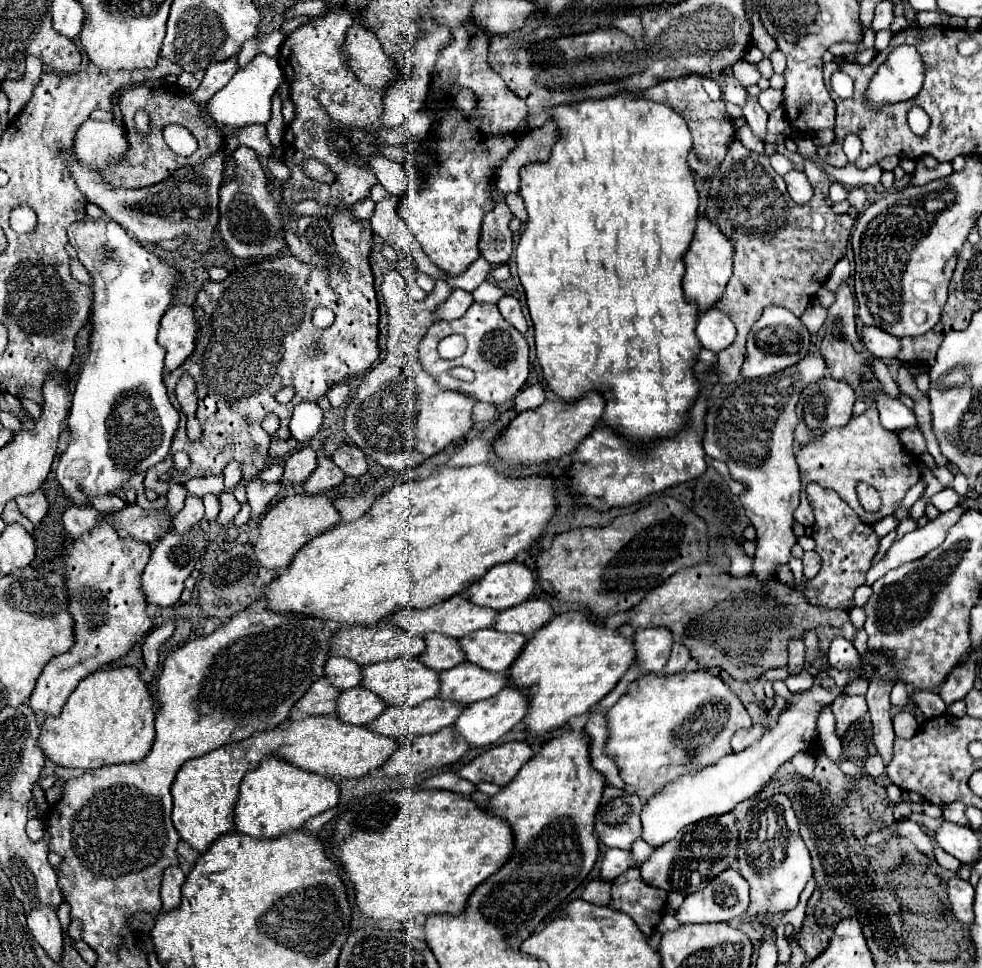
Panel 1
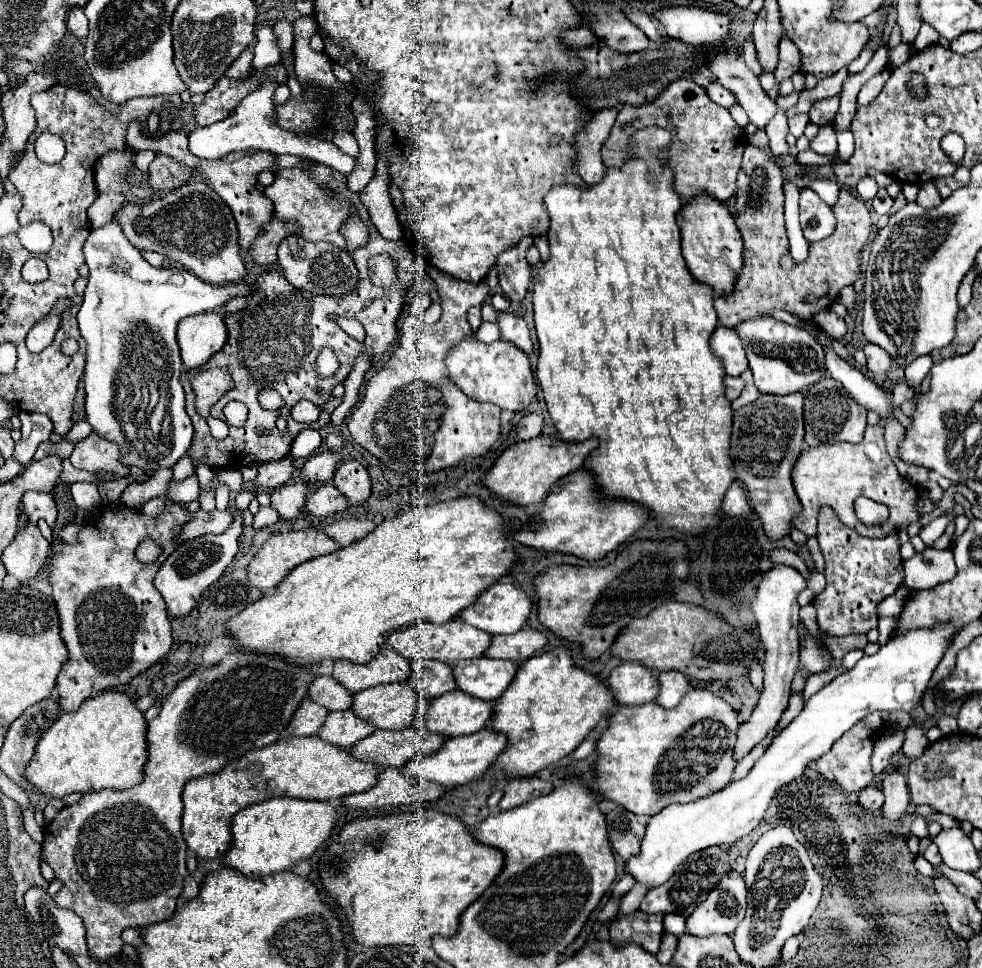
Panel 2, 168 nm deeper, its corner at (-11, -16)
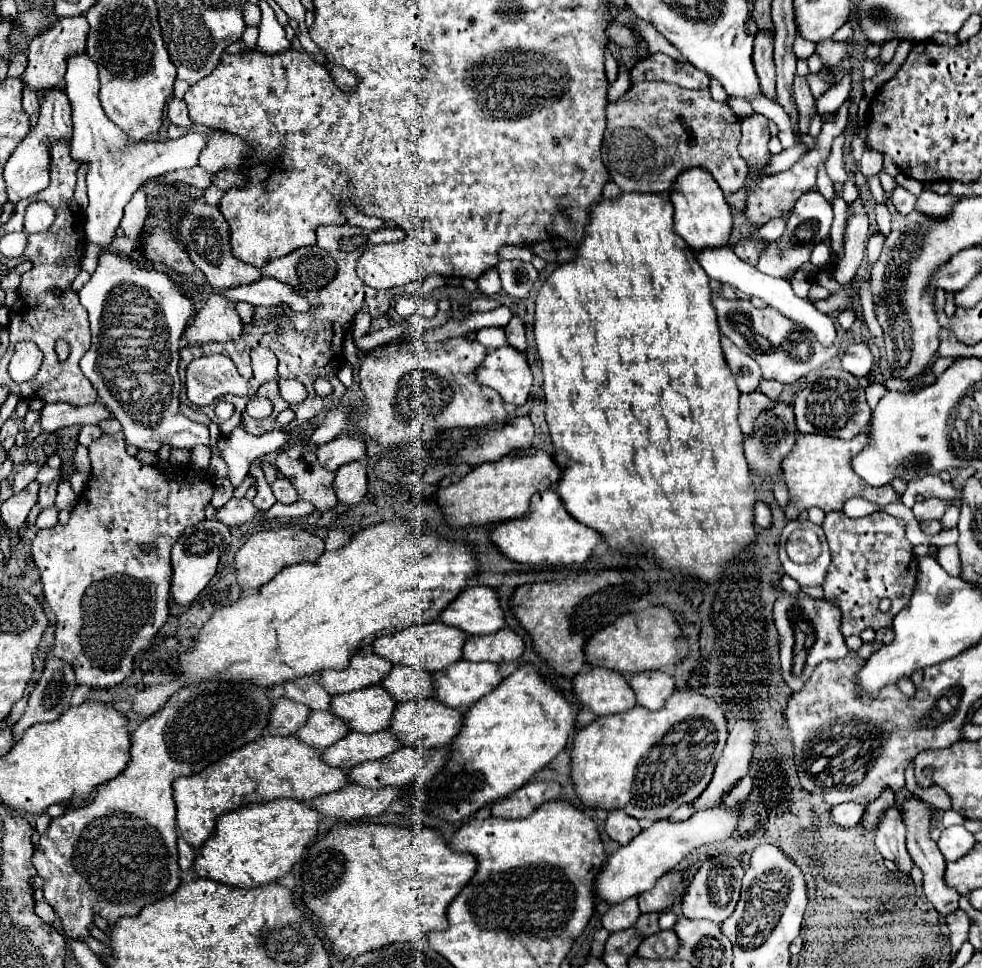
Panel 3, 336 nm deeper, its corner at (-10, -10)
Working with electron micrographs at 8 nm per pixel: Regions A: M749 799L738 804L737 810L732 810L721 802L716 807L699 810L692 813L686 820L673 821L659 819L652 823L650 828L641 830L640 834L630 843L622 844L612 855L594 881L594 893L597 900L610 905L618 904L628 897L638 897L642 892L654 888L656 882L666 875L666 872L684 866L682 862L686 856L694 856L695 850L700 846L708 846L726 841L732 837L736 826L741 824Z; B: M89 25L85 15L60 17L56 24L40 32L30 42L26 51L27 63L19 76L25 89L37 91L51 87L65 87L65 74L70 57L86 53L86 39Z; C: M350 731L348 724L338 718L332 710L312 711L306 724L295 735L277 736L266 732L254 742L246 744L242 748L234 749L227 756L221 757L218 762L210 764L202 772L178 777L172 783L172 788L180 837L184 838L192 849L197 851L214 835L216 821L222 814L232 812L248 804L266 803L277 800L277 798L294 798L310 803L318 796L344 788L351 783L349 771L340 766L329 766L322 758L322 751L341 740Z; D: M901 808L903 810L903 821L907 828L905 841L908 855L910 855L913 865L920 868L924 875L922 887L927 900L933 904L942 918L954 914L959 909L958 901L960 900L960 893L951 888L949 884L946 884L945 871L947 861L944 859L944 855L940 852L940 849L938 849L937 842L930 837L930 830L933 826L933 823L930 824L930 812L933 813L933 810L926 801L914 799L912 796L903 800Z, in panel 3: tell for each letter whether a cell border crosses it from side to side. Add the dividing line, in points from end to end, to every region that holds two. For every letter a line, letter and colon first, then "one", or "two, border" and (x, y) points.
A: one
B: one
C: two, border (294, 735), (308, 744), (321, 751)
D: one

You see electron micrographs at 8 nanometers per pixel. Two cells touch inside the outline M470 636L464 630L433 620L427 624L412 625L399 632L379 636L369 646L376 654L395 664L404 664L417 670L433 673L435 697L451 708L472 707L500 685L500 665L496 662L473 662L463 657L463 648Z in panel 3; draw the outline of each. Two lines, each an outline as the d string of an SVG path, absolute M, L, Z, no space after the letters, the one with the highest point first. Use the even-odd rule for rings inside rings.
M433 620L427 624L412 625L399 632L379 636L369 646L373 647L376 654L395 664L404 664L417 670L438 672L458 662L463 657L463 648L470 636L464 630L444 624L440 620Z
M462 657L444 670L433 672L436 699L451 708L469 709L500 685L503 680L500 676L500 665L490 661L473 662Z

